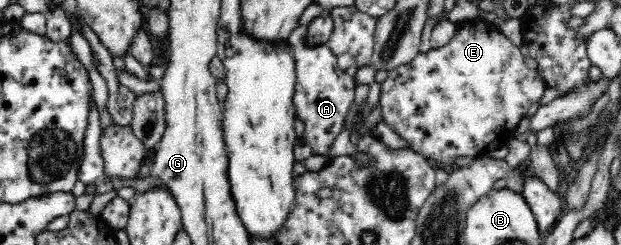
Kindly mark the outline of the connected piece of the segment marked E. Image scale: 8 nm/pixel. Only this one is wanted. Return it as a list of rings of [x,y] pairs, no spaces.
[[[480,17],[459,21],[456,25],[458,27],[457,33],[445,47],[439,47],[439,49],[431,48],[427,53],[417,54],[415,59],[412,59],[409,64],[403,64],[395,69],[389,70],[384,82],[381,83],[379,102],[382,110],[382,121],[393,126],[403,138],[411,141],[409,148],[422,152],[427,159],[432,161],[436,168],[444,168],[445,170],[453,168],[455,166],[453,161],[459,157],[478,157],[496,152],[502,154],[506,150],[508,142],[515,137],[514,130],[515,127],[521,123],[521,119],[523,119],[522,115],[525,115],[525,113],[529,111],[531,105],[540,102],[542,99],[541,96],[546,89],[539,74],[535,72],[535,70],[530,69],[525,63],[525,57],[523,57],[519,48],[517,48],[506,35],[503,35],[499,29],[496,29]]]

